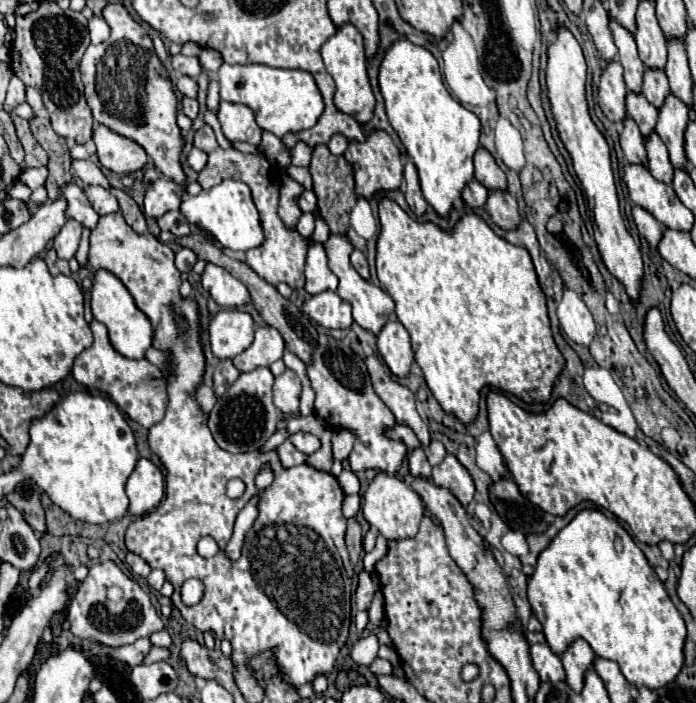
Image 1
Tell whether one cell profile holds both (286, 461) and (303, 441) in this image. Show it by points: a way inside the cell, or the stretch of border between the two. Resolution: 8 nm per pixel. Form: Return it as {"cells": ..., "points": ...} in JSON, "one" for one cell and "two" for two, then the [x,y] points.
{"cells":"two","points":[[289,439],[293,443],[293,446],[295,446],[295,448],[299,450],[299,452],[302,452],[303,454],[305,454],[305,456],[308,457]]}

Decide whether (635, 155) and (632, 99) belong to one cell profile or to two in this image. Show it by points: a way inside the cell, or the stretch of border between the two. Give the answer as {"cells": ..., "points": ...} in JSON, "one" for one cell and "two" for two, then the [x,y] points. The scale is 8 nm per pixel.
{"cells":"two","points":[[628,117],[631,117],[637,123],[637,126],[639,127],[639,130],[642,132],[642,135],[645,139]]}

